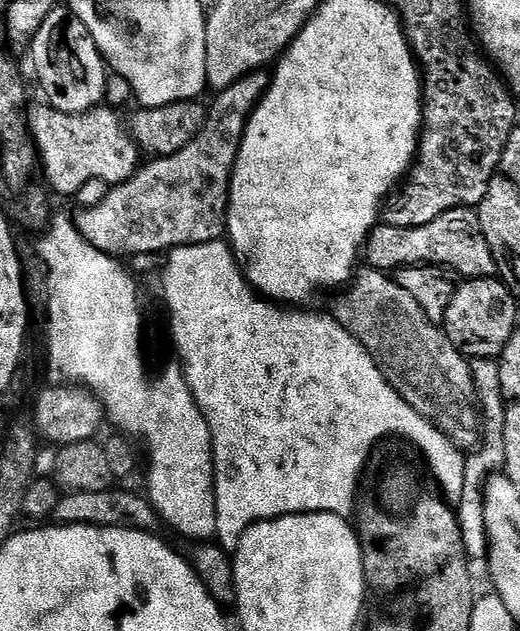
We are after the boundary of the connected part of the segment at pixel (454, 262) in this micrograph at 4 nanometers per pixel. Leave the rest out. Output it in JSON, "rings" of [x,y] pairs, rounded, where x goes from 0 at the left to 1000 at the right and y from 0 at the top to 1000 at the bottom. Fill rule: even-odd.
{"rings":[[[871,330],[846,339],[846,345],[831,345],[823,358],[771,361],[729,353],[704,384],[700,412],[725,431],[744,434],[769,425],[796,425],[804,418],[833,418],[883,439],[913,444],[925,437],[950,437],[958,428],[946,396],[938,396],[931,365],[923,365],[923,345],[912,330]]]}

